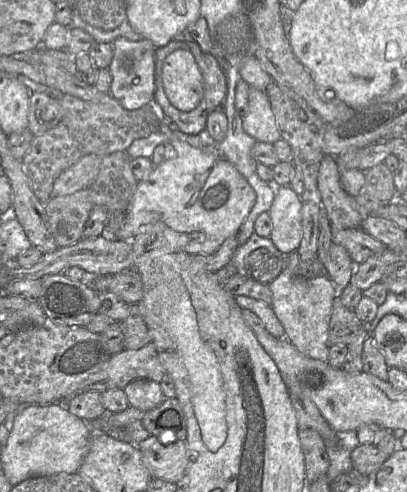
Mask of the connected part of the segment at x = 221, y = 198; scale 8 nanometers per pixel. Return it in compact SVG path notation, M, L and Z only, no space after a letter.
M172 138L170 143L176 151L176 156L154 167L146 179L140 181L130 201L125 223L116 232L118 240L133 240L141 226L162 221L169 228L188 235L203 233L205 240L198 242L191 240L184 247L184 251L190 255L209 255L219 249L225 240L237 235L241 225L251 212L256 202L256 193L248 181L238 172L216 146L196 148L179 139Z

